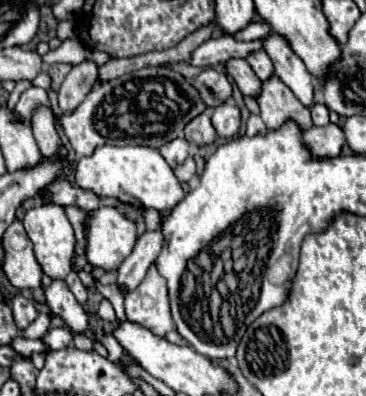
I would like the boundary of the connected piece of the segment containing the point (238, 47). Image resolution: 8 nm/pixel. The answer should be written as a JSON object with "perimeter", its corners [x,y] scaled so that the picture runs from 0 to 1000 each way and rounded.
{"perimeter":[[[604,91],[593,101],[555,106],[522,141],[527,167],[582,167],[598,157],[626,157],[637,146],[675,146],[686,131],[719,126],[719,101],[686,101],[686,106],[653,106],[637,91]]]}

